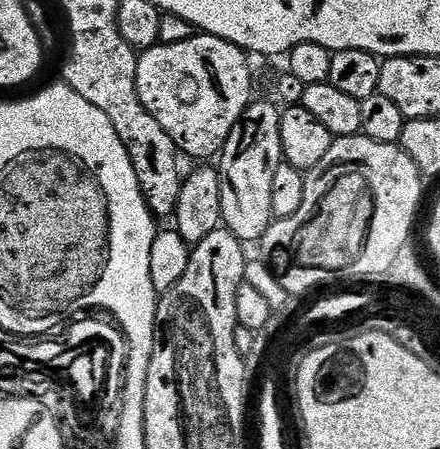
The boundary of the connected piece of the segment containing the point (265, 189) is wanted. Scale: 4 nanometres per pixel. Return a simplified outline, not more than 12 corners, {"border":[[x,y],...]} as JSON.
{"border":[[249,103],[218,156],[222,223],[245,245],[274,222],[281,108]]}

